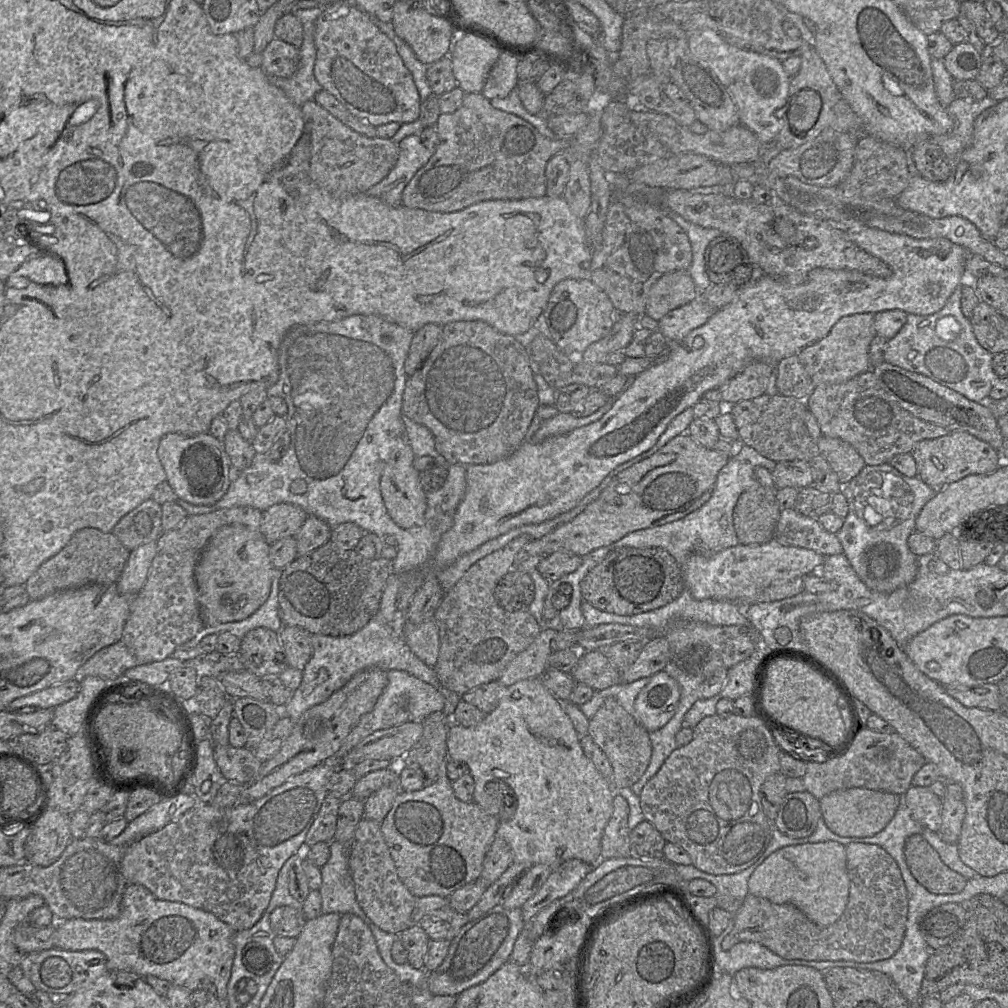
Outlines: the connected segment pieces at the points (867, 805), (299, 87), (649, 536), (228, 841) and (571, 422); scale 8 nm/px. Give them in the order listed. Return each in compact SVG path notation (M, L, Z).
M848 788L831 792L819 800L827 827L841 837L869 837L883 830L894 817L900 796L867 788Z
M324 5L309 9L294 9L292 13L303 27L303 41L299 48L298 69L290 78L267 75L269 82L280 88L291 102L299 107L305 102L313 100L316 93L323 89L313 72L316 60L315 23L323 9Z
M741 443L738 453L730 457L718 473L711 497L699 509L671 523L629 533L607 545L607 555L613 549L620 547L660 547L668 551L682 567L692 554L712 554L738 545L739 541L733 524L733 511L737 500L756 481L754 478L756 467L762 466L772 472L776 464L777 462L764 457L754 448Z
M330 758L313 768L294 775L280 786L274 788L267 795L251 803L231 808L218 808L211 804L198 803L188 810L177 822L167 824L161 830L144 836L126 847L122 858L121 870L129 884L139 884L148 889L156 898L173 902L180 902L194 908L214 914L224 923L228 924L235 932L247 930L253 927L262 917L271 899L278 873L283 864L295 854L303 855L305 850L305 838L311 825L315 821L324 799L328 795L328 782L332 774L342 766L342 760Z
M609 398L606 404L597 411L584 417L577 417L572 413L559 412L554 417L544 421L540 429L536 431L529 441L532 443L540 443L549 437L567 434L576 428L595 422L611 409L614 400L615 398Z

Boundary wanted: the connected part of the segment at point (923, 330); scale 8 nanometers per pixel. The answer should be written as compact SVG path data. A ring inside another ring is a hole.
M959 285L939 312L929 316L907 314L907 321L899 333L886 343L884 361L907 371L924 375L967 399L988 407L991 400L989 393L999 378L992 368L993 356L978 343L969 319L962 312Z

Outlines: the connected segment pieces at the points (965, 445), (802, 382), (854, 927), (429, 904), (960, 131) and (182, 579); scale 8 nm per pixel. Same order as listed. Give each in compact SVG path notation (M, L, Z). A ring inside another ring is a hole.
M951 432L943 437L920 441L913 447L911 455L916 463L917 476L934 491L938 491L948 484L956 482L969 475L992 473L1003 464L1000 451L995 450L988 443L967 432Z
M798 355L786 357L776 364L778 393L805 400L816 387Z
M860 842L845 846L849 876L849 898L840 918L831 925L819 926L810 921L792 904L774 904L769 900L747 894L734 914L734 928L723 939L721 947L729 950L742 941L757 942L778 956L809 961L875 962L892 957L901 947L906 931L908 894L897 862L882 847Z
M438 895L416 898L411 915L413 924L419 924L420 920L425 916L436 917L445 921L450 926L451 933L458 932L469 921L466 913L455 911L450 906L448 898Z
M956 97L947 107L954 122L953 130L945 135L929 136L940 146L947 156L951 172L957 166L962 152L972 144L974 122L986 109L995 106L998 101L985 97L980 100L967 100Z
M249 506L223 508L206 514L189 515L177 528L164 531L156 541L156 554L142 589L132 597L130 614L125 623L122 641L140 664L162 661L171 657L178 646L191 640L204 626L198 605L198 588L195 568L202 551L215 532L225 526L241 524L260 530L262 512Z

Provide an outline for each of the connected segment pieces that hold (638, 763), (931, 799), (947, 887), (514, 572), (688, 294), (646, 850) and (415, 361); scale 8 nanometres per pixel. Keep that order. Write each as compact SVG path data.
M607 698L593 718L589 720L587 734L605 753L613 768L611 785L615 794L618 790L630 788L644 774L652 754L649 732L614 698Z
M910 786L905 794L910 814L922 826L938 832L941 824L942 799L929 787Z
M922 834L906 839L904 855L913 877L931 893L956 894L967 884L968 879L945 865Z
M512 568L497 583L495 599L507 611L528 611L535 585L528 572Z
M688 270L664 274L649 291L645 314L659 321L669 311L691 302L698 294Z
M648 821L639 823L630 833L632 855L641 858L662 858L666 841Z
M435 323L425 324L414 332L404 364L404 369L408 376L414 374L423 365L439 342L441 334L442 326Z

